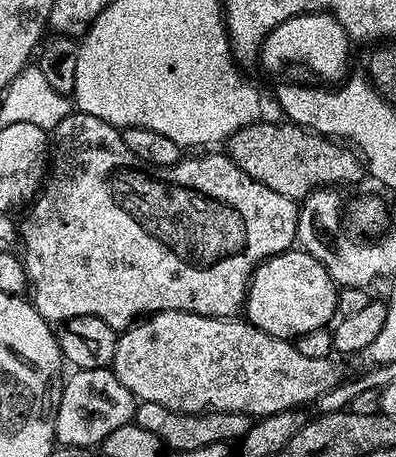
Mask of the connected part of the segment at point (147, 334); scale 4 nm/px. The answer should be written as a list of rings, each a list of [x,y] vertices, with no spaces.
[[[159,311],[134,322],[117,336],[111,369],[142,403],[167,405],[176,411],[238,411],[250,417],[304,408],[342,382],[332,358],[303,357],[288,339],[276,339],[240,318],[216,319],[190,311]]]

